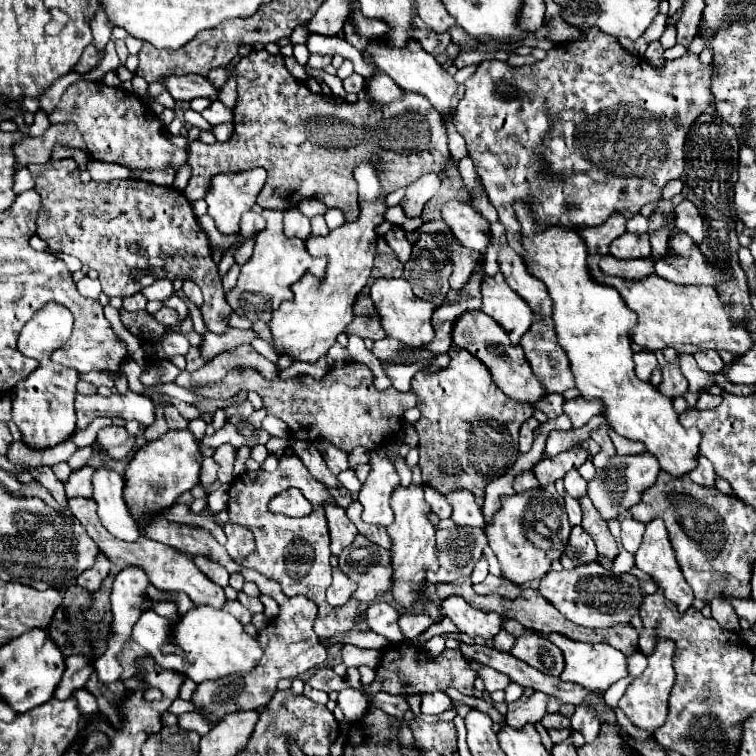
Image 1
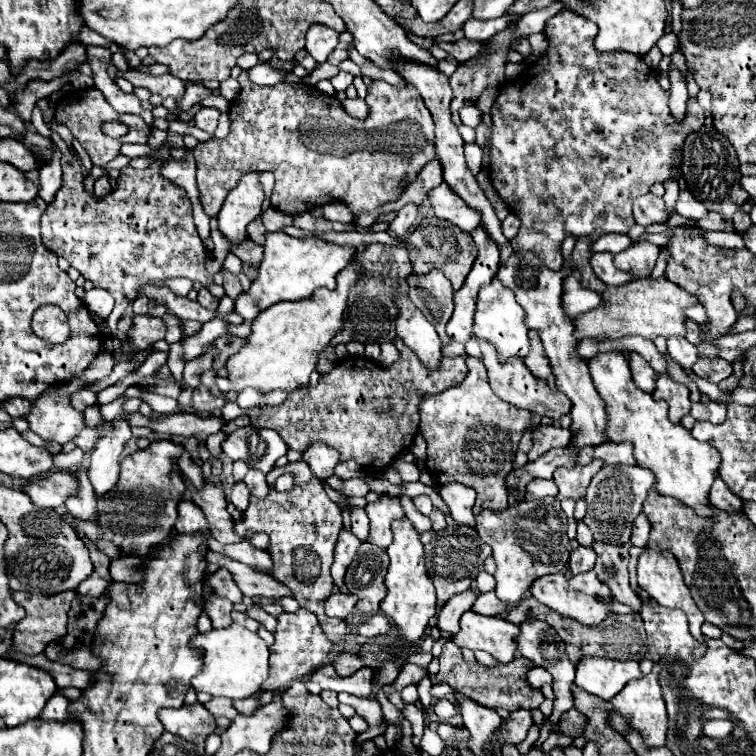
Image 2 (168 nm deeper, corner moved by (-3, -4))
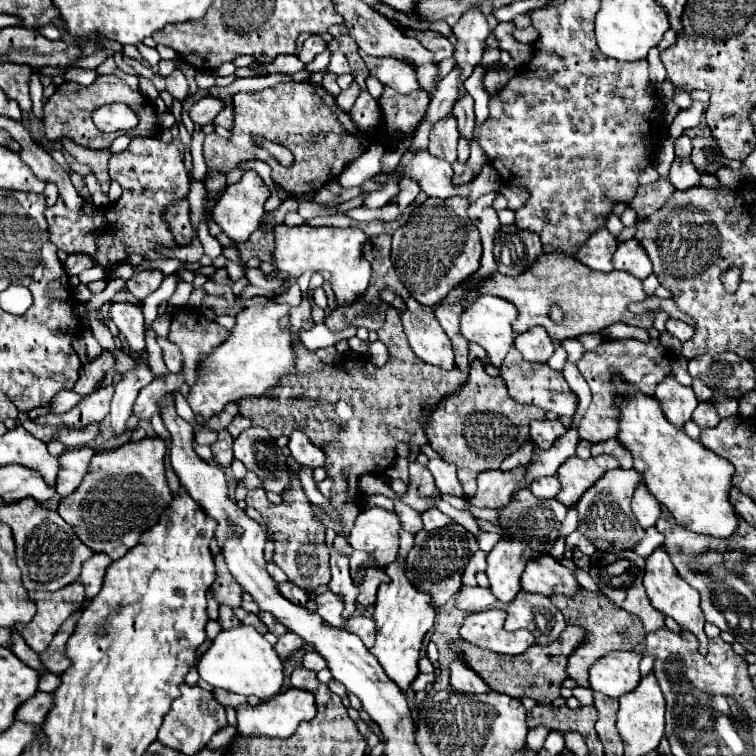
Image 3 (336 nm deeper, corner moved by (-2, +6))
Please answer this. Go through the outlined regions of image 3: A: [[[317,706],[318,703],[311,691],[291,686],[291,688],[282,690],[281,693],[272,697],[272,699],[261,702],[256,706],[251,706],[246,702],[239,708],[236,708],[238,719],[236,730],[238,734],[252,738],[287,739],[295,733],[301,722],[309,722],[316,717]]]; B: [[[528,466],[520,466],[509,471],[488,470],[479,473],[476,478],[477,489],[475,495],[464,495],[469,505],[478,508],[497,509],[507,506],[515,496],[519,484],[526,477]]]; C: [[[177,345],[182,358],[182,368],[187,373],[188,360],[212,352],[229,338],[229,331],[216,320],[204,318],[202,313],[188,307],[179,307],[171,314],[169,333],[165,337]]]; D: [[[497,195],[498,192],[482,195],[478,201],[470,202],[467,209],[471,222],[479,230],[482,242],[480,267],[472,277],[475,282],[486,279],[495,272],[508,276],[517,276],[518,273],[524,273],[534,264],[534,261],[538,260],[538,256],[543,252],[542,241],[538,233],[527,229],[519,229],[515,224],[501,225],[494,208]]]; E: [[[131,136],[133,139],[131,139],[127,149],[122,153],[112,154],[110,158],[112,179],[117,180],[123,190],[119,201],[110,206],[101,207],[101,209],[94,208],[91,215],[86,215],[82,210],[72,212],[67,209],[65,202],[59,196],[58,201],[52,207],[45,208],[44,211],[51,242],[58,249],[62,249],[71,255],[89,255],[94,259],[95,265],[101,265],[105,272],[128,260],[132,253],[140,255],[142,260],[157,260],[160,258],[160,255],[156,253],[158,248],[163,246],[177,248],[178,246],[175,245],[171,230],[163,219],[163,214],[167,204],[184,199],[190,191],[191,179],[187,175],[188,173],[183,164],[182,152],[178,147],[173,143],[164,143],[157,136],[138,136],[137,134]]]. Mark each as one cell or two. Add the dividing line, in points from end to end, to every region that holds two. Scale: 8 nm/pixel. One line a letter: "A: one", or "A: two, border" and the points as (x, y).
A: one
B: one
C: one
D: two, border (500, 224), (494, 237), (492, 248), (498, 271)
E: one

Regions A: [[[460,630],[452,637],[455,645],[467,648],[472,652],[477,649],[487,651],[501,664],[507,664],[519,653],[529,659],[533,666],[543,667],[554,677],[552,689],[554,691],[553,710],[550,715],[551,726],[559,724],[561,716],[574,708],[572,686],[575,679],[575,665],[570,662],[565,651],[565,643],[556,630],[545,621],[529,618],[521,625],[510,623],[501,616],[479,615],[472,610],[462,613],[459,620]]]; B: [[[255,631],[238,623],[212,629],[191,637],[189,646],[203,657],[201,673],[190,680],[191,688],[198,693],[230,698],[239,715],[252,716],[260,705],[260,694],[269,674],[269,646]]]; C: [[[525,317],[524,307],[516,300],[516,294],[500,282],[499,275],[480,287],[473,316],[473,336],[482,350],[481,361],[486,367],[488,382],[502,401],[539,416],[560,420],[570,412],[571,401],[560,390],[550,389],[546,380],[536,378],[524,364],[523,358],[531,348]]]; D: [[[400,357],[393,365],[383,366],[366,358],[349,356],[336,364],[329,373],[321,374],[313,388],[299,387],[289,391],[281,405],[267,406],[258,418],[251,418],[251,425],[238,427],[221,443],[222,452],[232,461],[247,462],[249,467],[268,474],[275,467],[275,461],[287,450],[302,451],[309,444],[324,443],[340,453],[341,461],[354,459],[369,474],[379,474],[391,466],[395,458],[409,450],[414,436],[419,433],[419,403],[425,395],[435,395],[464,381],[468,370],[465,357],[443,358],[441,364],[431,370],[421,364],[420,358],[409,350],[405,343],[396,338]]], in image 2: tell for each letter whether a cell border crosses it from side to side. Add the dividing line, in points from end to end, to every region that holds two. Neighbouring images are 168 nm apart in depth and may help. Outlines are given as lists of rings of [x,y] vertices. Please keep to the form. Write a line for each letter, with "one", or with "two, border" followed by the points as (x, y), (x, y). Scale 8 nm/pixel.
A: two, border (519, 625), (518, 633), (515, 637), (515, 649), (518, 652)
B: two, border (262, 690), (260, 689), (249, 697), (235, 698), (233, 700)
C: two, border (476, 338), (490, 342), (502, 361), (513, 357), (522, 358)
D: two, border (251, 425), (271, 428), (289, 447)

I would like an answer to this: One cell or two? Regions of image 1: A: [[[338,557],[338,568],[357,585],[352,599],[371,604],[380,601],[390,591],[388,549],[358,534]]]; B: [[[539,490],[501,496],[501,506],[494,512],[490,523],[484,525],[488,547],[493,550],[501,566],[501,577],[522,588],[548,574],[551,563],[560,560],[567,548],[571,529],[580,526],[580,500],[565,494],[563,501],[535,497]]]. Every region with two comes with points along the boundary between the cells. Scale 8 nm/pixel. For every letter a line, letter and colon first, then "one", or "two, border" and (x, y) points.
A: one
B: two, border (563, 501), (567, 515), (571, 528)

